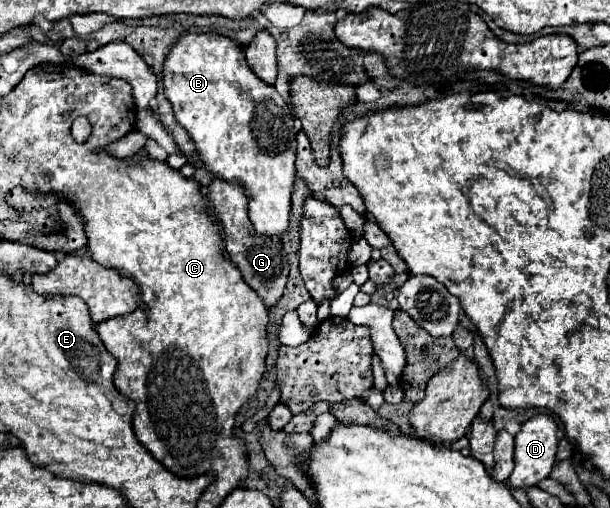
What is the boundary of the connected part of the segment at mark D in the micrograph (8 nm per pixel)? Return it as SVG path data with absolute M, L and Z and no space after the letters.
M536 415L534 419L526 421L520 433L514 437L514 471L508 477L506 485L510 489L528 489L544 481L554 463L556 463L556 447L558 447L558 425L550 415Z

